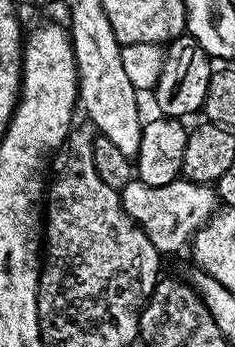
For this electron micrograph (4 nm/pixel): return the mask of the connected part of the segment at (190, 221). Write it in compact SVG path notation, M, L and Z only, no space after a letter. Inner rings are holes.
M182 176L160 186L133 181L121 191L121 197L125 213L143 229L149 240L153 240L163 256L181 249L182 246L184 249L217 209L217 194L210 185L189 182Z

